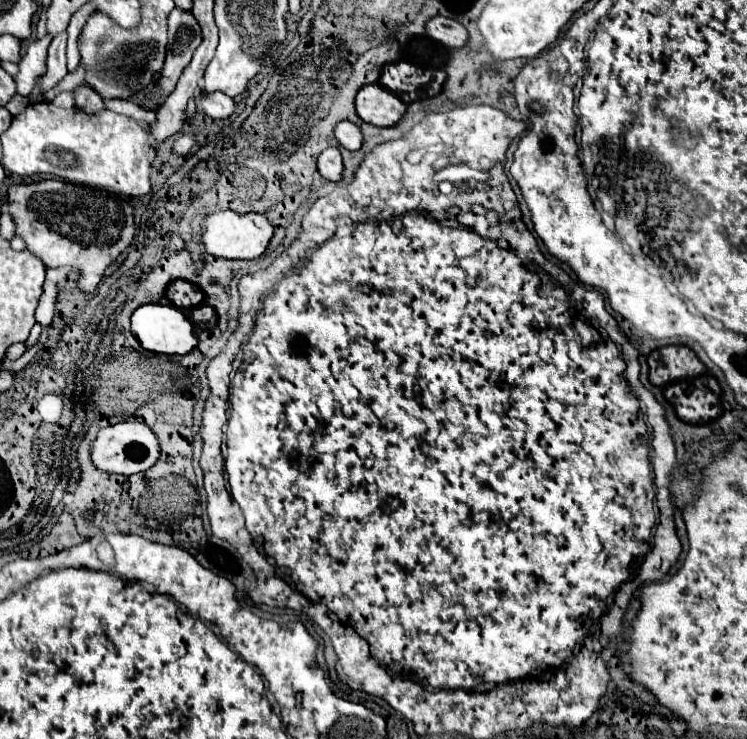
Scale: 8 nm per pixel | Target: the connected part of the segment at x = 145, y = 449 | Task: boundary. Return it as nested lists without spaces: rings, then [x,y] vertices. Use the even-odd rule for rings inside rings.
[[[119,422],[103,428],[97,434],[97,440],[93,442],[93,450],[91,450],[93,464],[99,470],[111,472],[111,474],[123,474],[123,476],[149,470],[157,462],[159,454],[161,454],[161,448],[155,432],[143,422]]]

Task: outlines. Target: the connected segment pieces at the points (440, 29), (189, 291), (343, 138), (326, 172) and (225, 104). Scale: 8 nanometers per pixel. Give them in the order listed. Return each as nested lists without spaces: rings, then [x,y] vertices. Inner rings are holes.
[[[435,16],[427,22],[427,34],[449,48],[463,48],[469,42],[467,28],[453,18]]]
[[[175,280],[175,282],[169,284],[169,288],[167,288],[167,298],[169,298],[169,302],[173,302],[177,308],[189,310],[189,308],[195,308],[195,306],[203,304],[205,294],[203,294],[203,290],[201,290],[199,286],[195,286],[193,282]]]
[[[339,122],[335,128],[335,136],[341,142],[341,146],[347,150],[359,150],[363,146],[361,130],[359,130],[359,126],[355,126],[351,122]]]
[[[327,148],[323,150],[323,154],[317,160],[317,168],[319,174],[331,182],[339,182],[341,180],[341,172],[343,172],[343,160],[337,148]]]
[[[211,94],[211,98],[195,98],[197,104],[203,108],[203,112],[207,116],[211,116],[213,120],[225,120],[233,114],[235,110],[235,102],[231,98],[227,98],[225,94]]]

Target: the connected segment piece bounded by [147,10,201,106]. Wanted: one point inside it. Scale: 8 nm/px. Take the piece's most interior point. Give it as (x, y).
(184, 35)

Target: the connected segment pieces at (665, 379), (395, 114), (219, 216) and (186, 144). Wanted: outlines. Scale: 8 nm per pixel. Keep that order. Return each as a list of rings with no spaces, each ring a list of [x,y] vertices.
[[[663,346],[649,354],[649,380],[653,386],[665,386],[675,380],[693,378],[705,372],[703,362],[689,346]]]
[[[381,84],[363,86],[357,94],[355,106],[357,106],[357,114],[361,116],[361,120],[373,126],[381,126],[381,128],[399,124],[399,120],[407,112],[407,106]]]
[[[233,210],[215,212],[215,214],[207,216],[205,224],[207,226],[205,226],[201,240],[203,240],[209,254],[221,256],[221,258],[243,258],[243,260],[259,258],[267,250],[267,244],[275,232],[273,224],[263,214],[257,214],[257,212],[249,212],[245,216],[237,214]]]
[[[183,134],[183,136],[179,136],[179,138],[175,140],[175,144],[173,144],[173,152],[175,152],[177,156],[187,156],[187,154],[191,152],[193,144],[195,144],[195,136],[191,136],[191,134]]]

